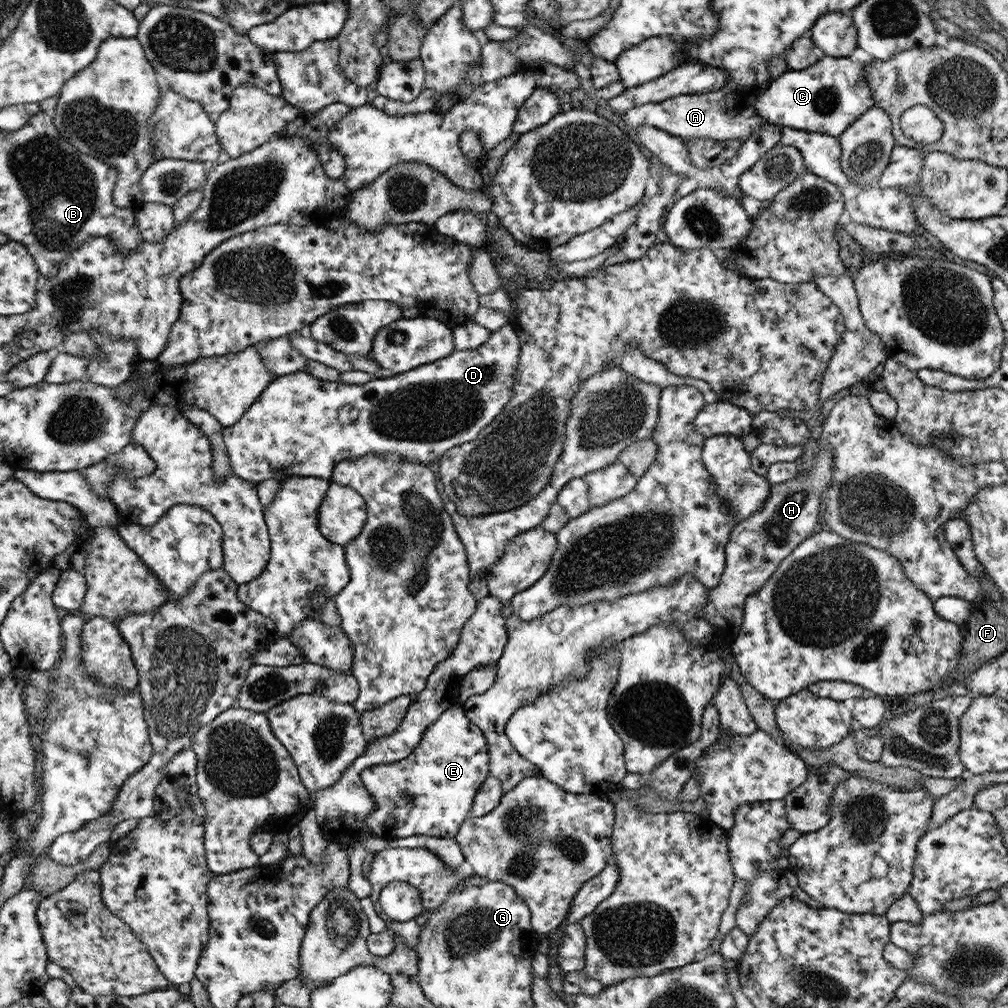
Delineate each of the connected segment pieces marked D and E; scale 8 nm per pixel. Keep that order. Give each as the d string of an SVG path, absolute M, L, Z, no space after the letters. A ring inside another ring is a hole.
M507 322L503 327L499 328L499 330L490 332L488 339L477 348L453 351L450 355L445 356L445 358L435 360L428 365L422 365L413 370L395 375L371 378L370 381L365 384L348 385L340 383L338 380L319 380L318 377L311 376L304 370L275 377L270 384L264 388L262 394L250 405L250 408L247 409L247 412L243 414L242 418L239 419L237 423L224 427L223 430L221 430L222 440L226 446L229 468L231 469L232 475L256 484L263 480L274 480L281 483L282 480L286 480L288 476L315 476L329 479L331 474L333 474L334 466L342 460L354 459L362 457L363 455L378 455L383 453L397 453L408 461L413 461L414 463L422 465L437 462L439 456L445 454L450 448L457 447L458 444L471 442L473 439L478 438L478 432L483 430L501 414L503 408L505 408L510 400L513 394L513 388L515 387L516 371L518 370L518 350L520 346L521 344L518 340L515 326ZM345 404L357 410L357 418L348 424L340 424L337 421L337 412L339 412Z
M447 704L447 710L444 710L442 714L438 716L438 719L426 728L425 734L422 735L421 742L418 743L418 747L416 747L414 751L411 752L411 755L407 756L406 759L399 760L399 762L378 764L373 767L367 767L365 771L361 772L362 785L374 798L374 810L372 810L370 814L368 814L368 818L362 822L363 829L367 828L371 836L381 839L383 843L386 843L391 839L400 839L411 835L454 838L458 832L458 828L462 826L462 823L465 822L466 818L470 814L470 808L473 806L474 796L479 790L481 790L483 780L485 780L486 776L489 775L487 752L486 737L478 725L471 722L459 706L451 706ZM405 794L410 796L411 802L408 802L405 799Z

